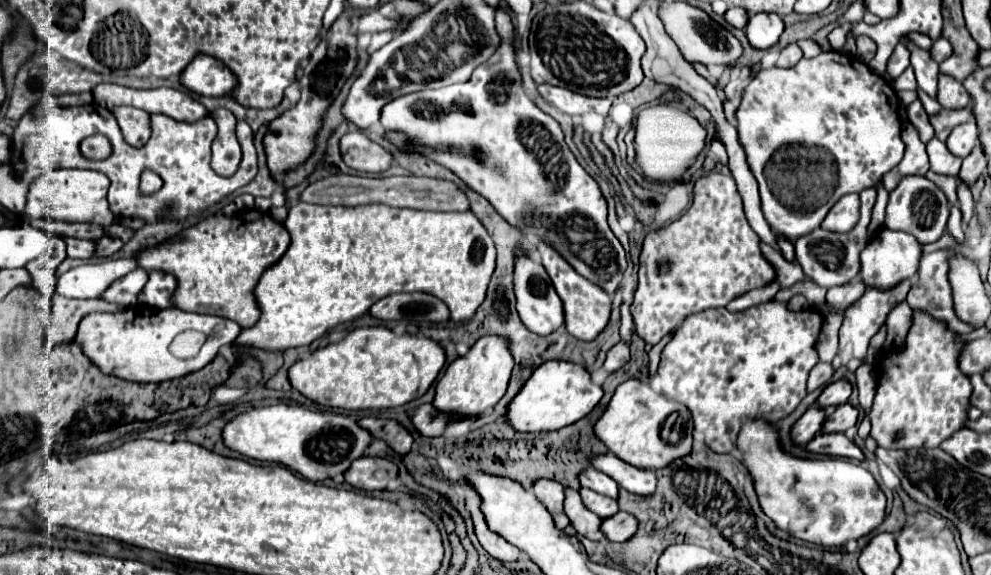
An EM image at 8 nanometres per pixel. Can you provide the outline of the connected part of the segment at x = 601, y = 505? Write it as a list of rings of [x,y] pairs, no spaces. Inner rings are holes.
[[[580,489],[580,497],[582,497],[582,503],[590,511],[594,511],[598,517],[602,517],[602,519],[612,517],[618,511],[616,499],[606,497],[606,495],[600,495],[600,493],[594,493],[592,489]]]

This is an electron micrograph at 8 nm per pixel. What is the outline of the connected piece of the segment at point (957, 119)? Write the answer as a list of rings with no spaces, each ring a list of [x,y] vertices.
[[[964,107],[964,109],[942,109],[940,115],[936,117],[930,117],[932,125],[934,125],[934,131],[936,131],[936,137],[940,141],[946,141],[946,137],[952,133],[952,129],[964,121],[970,121],[974,119],[974,113],[972,113],[972,107]]]

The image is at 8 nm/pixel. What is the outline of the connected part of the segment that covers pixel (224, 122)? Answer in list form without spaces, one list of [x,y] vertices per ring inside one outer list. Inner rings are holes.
[[[218,109],[212,113],[218,123],[218,139],[212,143],[212,167],[218,175],[234,175],[242,158],[235,128],[237,119],[228,109]]]

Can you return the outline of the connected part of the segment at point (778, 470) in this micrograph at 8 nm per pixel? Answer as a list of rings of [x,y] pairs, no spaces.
[[[766,421],[744,425],[736,447],[742,451],[742,461],[754,477],[764,513],[794,537],[824,547],[840,547],[850,537],[868,535],[884,521],[886,497],[859,462],[830,455],[814,459],[792,457],[780,449],[778,431]]]

